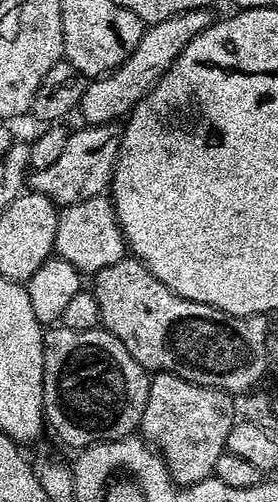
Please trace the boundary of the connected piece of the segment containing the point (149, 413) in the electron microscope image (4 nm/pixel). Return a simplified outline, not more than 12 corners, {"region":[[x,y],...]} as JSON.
{"region":[[151,377],[140,434],[170,478],[213,475],[236,421],[224,390]]}

